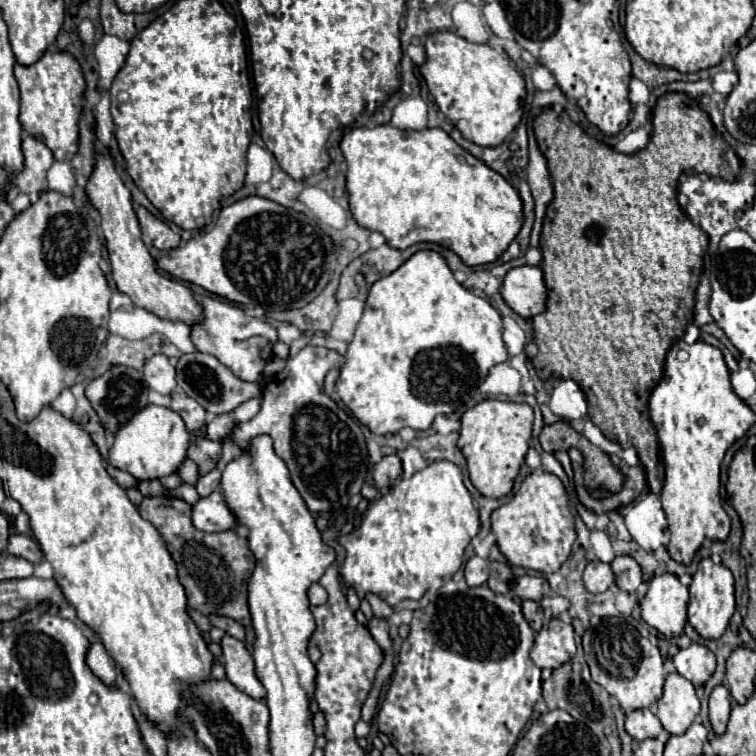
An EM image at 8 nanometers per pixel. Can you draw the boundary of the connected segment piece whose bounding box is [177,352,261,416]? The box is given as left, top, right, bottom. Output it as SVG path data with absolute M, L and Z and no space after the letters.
M193 352L183 354L177 362L177 386L195 402L199 402L207 412L219 416L219 414L231 414L237 406L247 402L253 396L261 394L261 388L253 382L245 382L237 378L227 366L223 366L215 356Z

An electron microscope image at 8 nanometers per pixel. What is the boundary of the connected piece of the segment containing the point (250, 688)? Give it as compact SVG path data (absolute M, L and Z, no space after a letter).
M225 634L221 640L221 648L223 648L225 672L227 672L229 682L243 694L255 700L261 700L265 696L265 688L255 672L255 660L251 652L247 650L245 642Z

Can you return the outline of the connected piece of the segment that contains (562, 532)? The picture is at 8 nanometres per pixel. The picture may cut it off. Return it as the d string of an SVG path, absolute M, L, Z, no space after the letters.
M531 472L511 502L491 514L491 530L497 536L499 550L511 564L543 574L555 572L567 560L571 544L577 538L567 492L561 480L549 472Z

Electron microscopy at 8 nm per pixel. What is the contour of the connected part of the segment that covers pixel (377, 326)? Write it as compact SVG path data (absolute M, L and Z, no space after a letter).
M419 250L401 264L401 268L371 286L365 312L347 348L345 364L341 366L335 388L341 402L373 434L397 434L405 426L413 430L429 430L435 416L455 412L467 396L477 392L477 386L485 382L495 364L509 360L501 336L501 314L491 302L459 284L441 254Z

